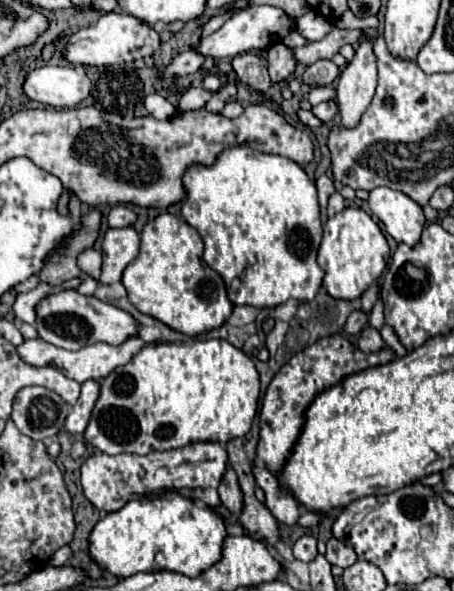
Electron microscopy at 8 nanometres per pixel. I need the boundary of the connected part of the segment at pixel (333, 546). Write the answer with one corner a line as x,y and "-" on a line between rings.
331,538
331,540
327,542
325,558
329,560
329,564
337,564
337,566
341,566
341,568
347,568
347,566
351,566
353,562
357,562
357,556
355,556
353,548
347,546
347,544
343,544
343,542
337,540
337,538

